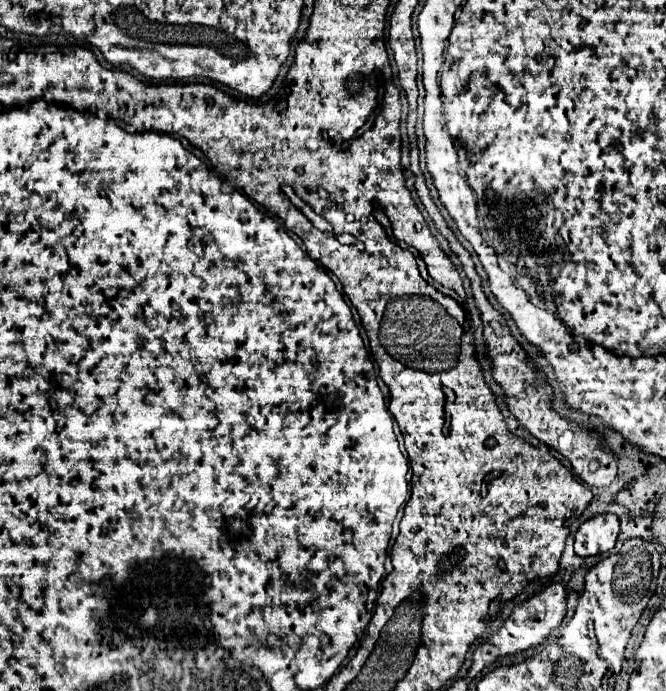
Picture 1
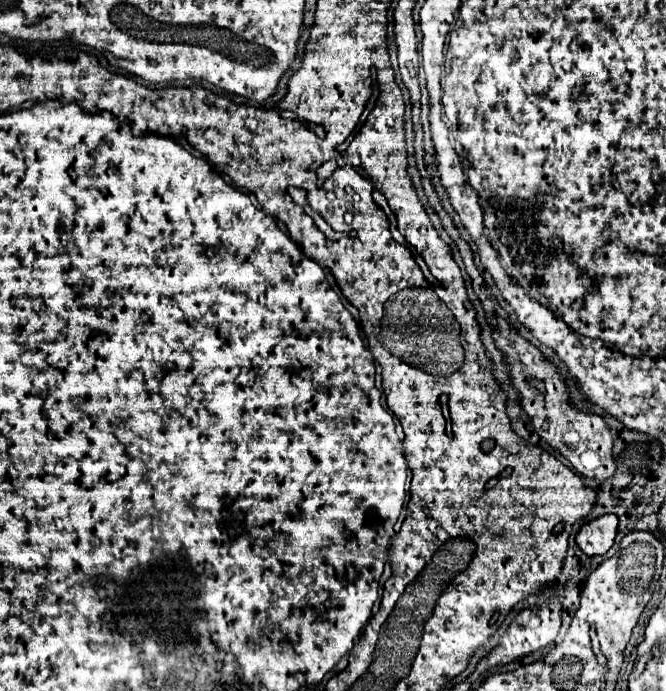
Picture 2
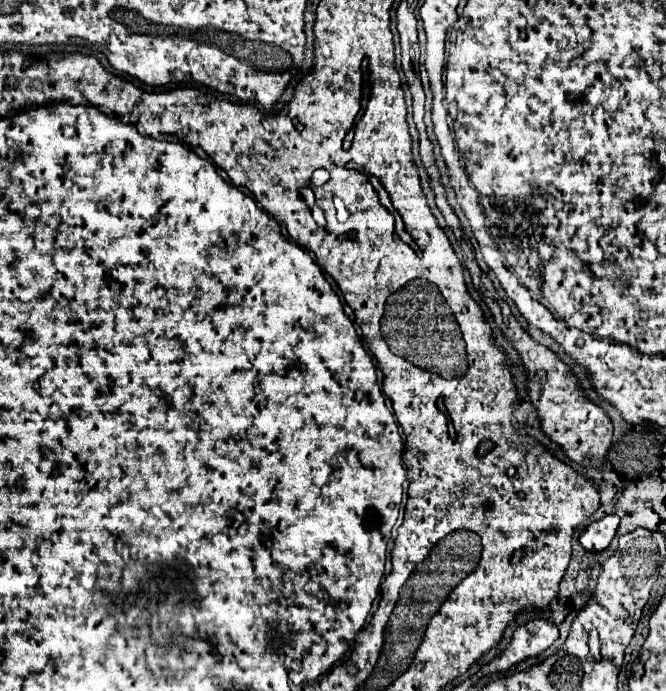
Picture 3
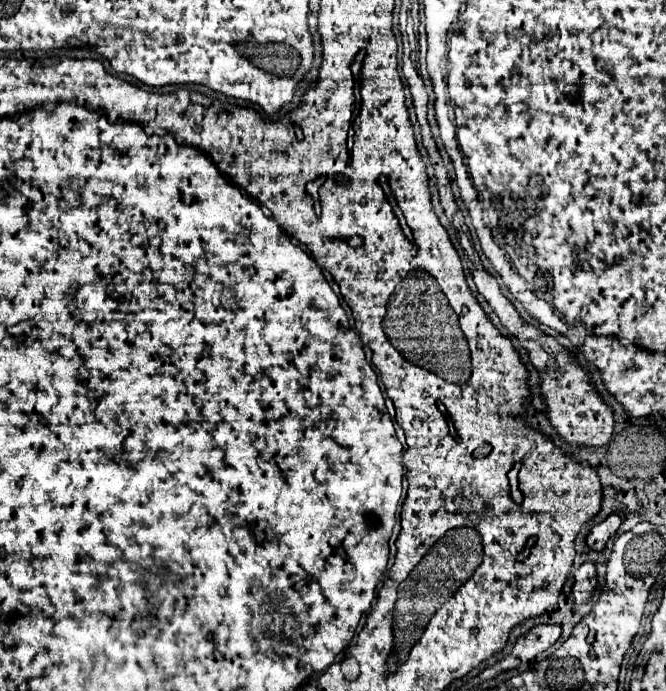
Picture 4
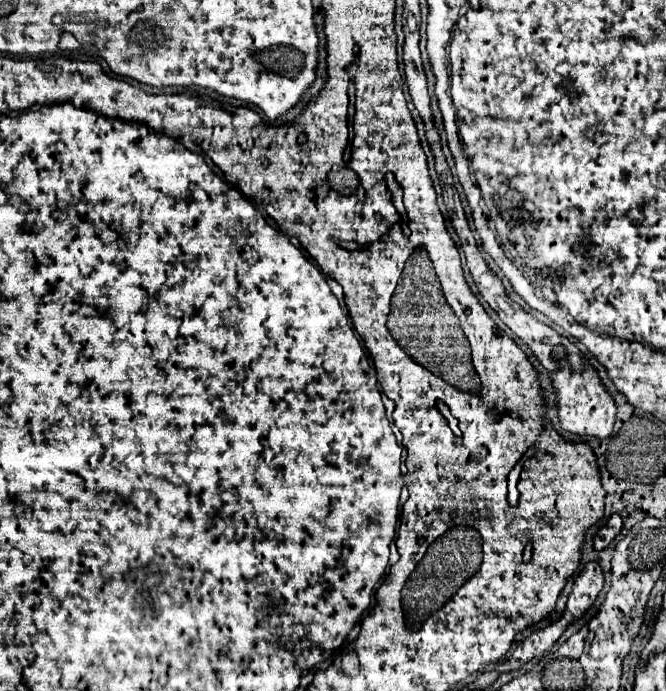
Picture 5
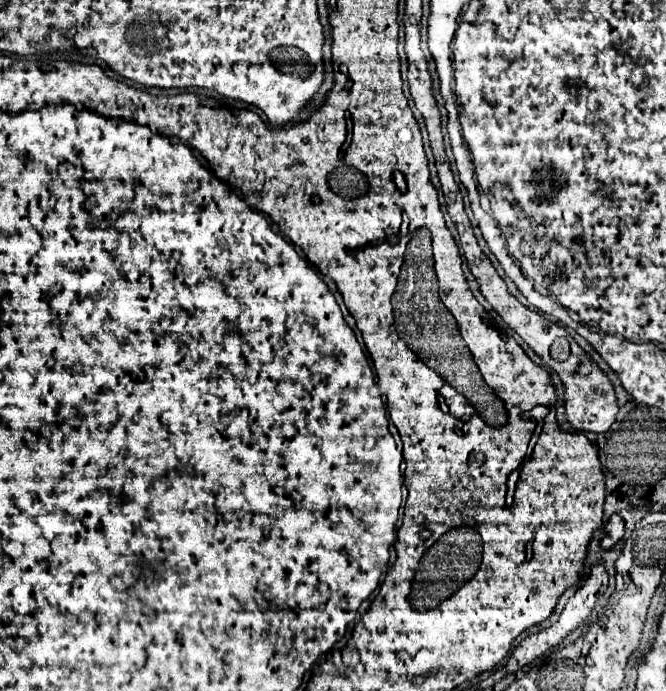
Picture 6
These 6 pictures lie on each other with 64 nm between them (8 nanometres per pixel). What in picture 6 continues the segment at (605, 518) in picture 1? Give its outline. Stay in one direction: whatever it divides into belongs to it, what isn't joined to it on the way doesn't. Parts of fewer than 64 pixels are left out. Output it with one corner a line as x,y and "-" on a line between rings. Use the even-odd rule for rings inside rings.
612,514
608,524
604,526
604,534
600,538
600,546
604,550
610,550
622,536
624,536
624,520
622,520
622,516

